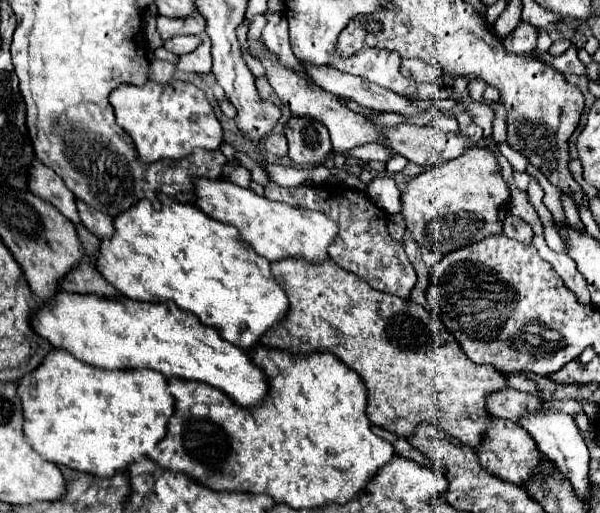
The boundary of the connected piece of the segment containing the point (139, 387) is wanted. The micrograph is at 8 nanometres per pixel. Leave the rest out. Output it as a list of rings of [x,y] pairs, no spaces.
[[[57,348],[45,356],[37,370],[19,380],[17,396],[25,412],[23,428],[27,444],[53,464],[63,464],[93,476],[113,476],[117,470],[125,470],[125,466],[135,458],[147,456],[151,450],[155,450],[157,442],[167,432],[167,420],[175,406],[167,380],[159,372],[149,368],[139,368],[133,372],[101,370]]]

